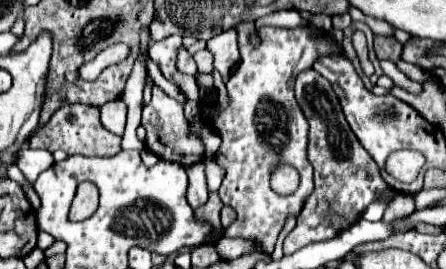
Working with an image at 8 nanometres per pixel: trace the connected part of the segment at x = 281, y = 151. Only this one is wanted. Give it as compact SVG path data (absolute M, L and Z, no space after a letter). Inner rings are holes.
M245 20L235 26L241 64L227 82L231 104L221 112L221 116L215 116L211 104L203 104L203 116L223 138L223 144L215 154L217 162L227 170L219 196L223 204L237 212L237 220L225 230L225 236L253 238L263 246L263 250L273 252L285 218L289 214L299 214L307 194L313 190L313 166L307 160L309 124L295 100L294 84L296 76L305 68L311 68L315 58L323 54L323 42L315 42L315 38L311 38L311 28L261 26L257 30L261 44L253 48L247 40L253 30L253 20ZM279 162L293 164L301 174L297 192L289 196L279 196L269 186L271 166Z

